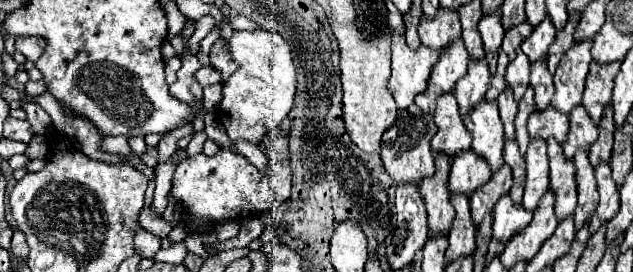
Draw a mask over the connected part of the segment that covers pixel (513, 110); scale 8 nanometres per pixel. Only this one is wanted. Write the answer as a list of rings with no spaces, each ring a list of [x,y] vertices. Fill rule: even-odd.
[[[507,85],[505,91],[497,97],[499,101],[499,113],[501,113],[501,121],[505,125],[505,135],[509,139],[515,139],[515,127],[513,127],[513,121],[515,121],[515,115],[517,115],[517,101],[513,99],[513,89]]]

